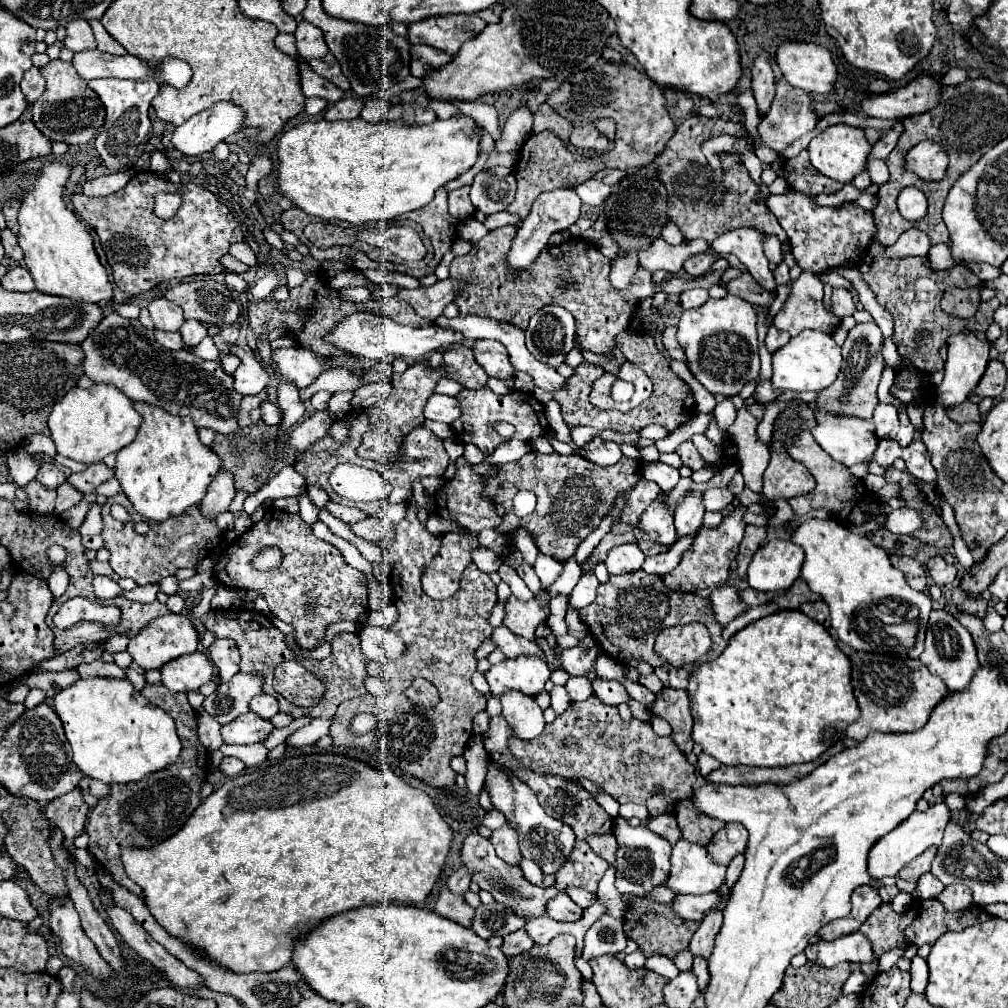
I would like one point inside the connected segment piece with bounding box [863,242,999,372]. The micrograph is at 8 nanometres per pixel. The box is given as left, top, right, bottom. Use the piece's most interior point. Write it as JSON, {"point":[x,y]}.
{"point":[904,286]}

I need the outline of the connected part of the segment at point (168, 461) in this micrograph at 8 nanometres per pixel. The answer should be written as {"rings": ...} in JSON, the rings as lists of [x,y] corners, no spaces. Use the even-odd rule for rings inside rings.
{"rings":[[[135,404],[135,410],[143,416],[143,424],[137,438],[117,454],[115,478],[141,516],[163,522],[201,502],[207,486],[221,468],[221,460],[199,440],[191,418],[171,416],[151,404]]]}

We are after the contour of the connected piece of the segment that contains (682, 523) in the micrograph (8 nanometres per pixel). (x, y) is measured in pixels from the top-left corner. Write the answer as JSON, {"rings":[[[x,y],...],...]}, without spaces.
{"rings":[[[695,484],[687,498],[681,502],[679,510],[675,512],[675,528],[679,538],[695,534],[701,528],[705,514],[705,508],[701,504],[701,490],[705,490],[705,486],[709,484]]]}

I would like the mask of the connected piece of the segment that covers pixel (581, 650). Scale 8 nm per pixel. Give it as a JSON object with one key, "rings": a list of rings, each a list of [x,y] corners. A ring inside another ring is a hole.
{"rings":[[[587,634],[587,638],[569,650],[557,648],[561,652],[561,662],[563,662],[563,670],[567,670],[571,676],[587,676],[591,672],[593,660],[599,654],[599,644],[595,642],[595,638],[591,634]]]}

